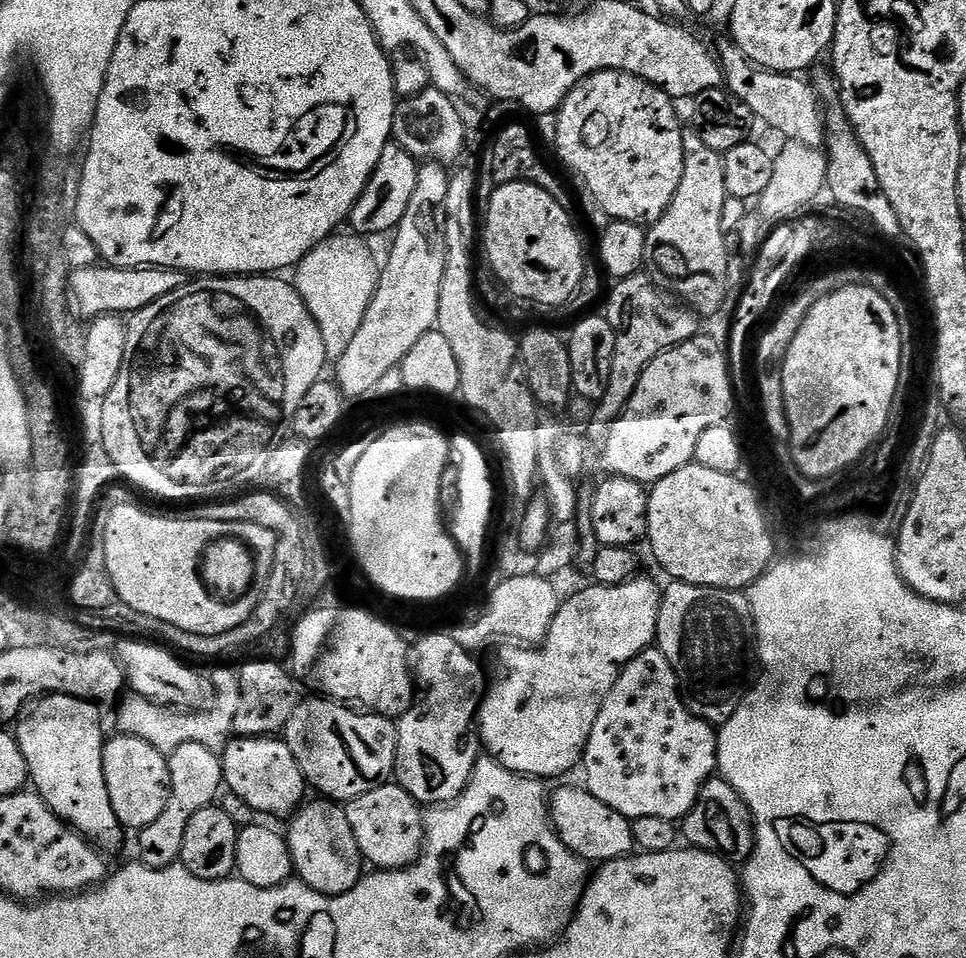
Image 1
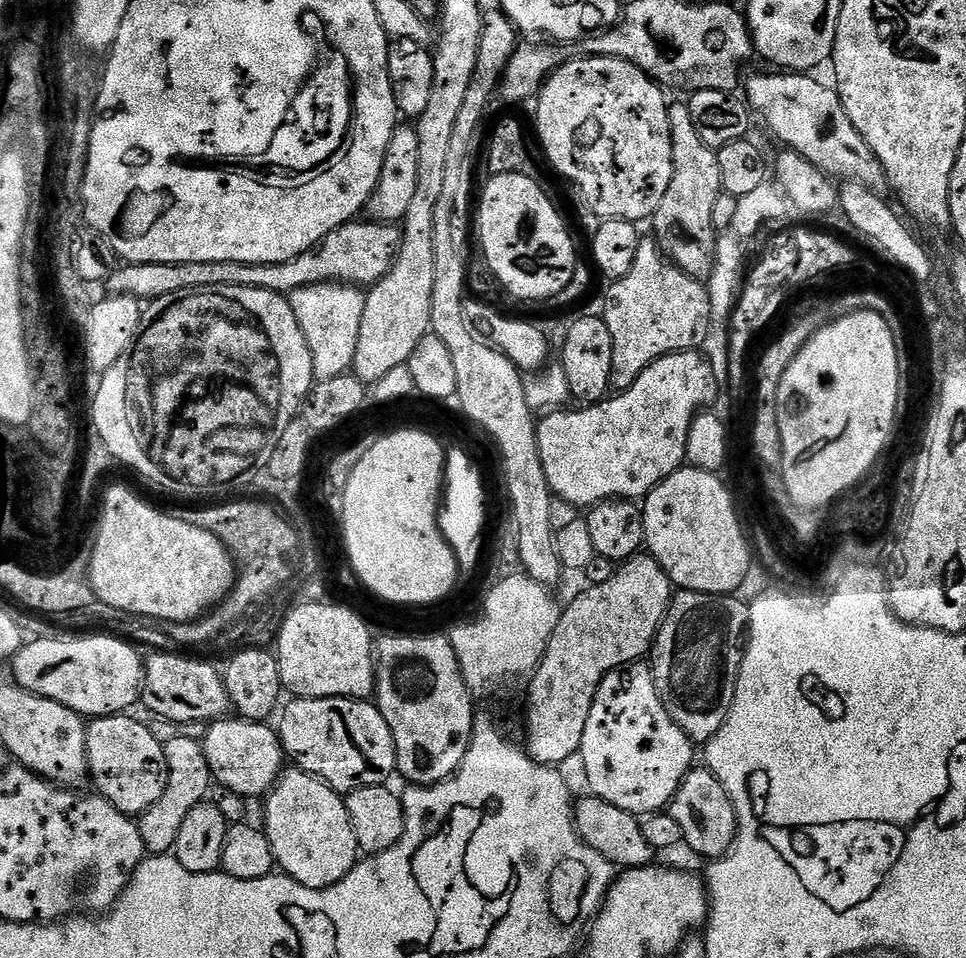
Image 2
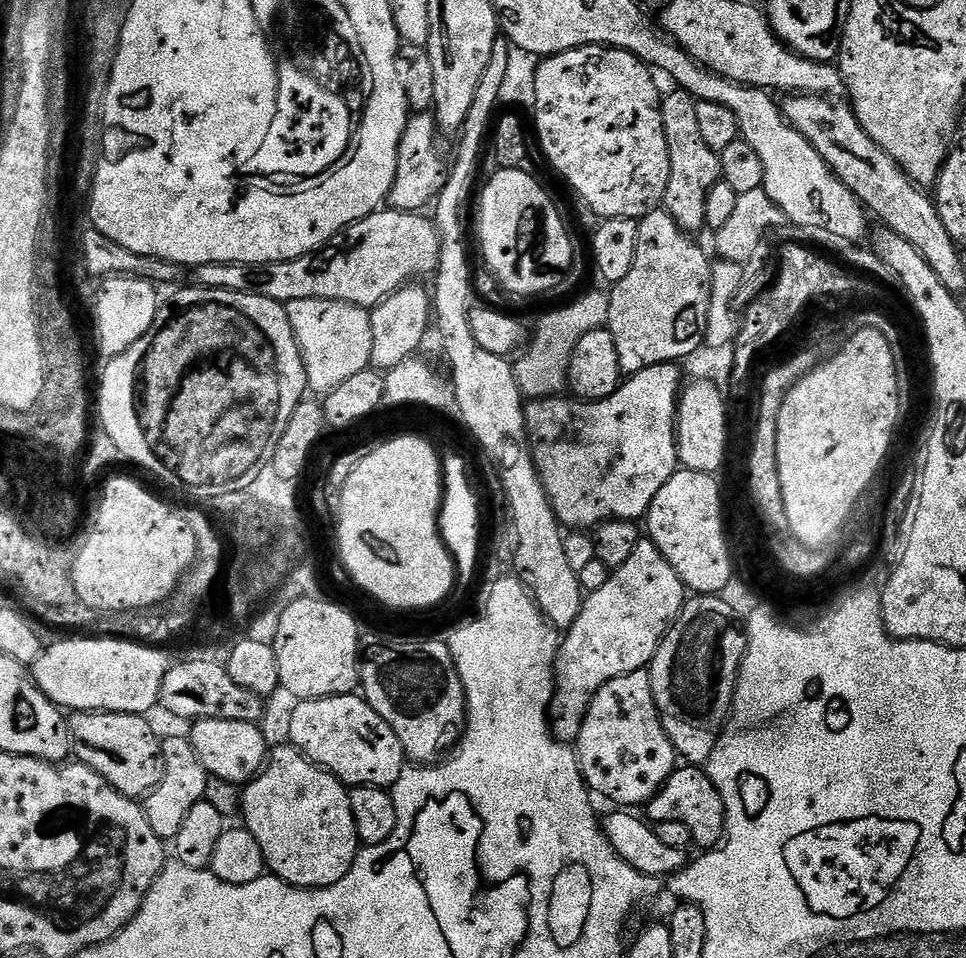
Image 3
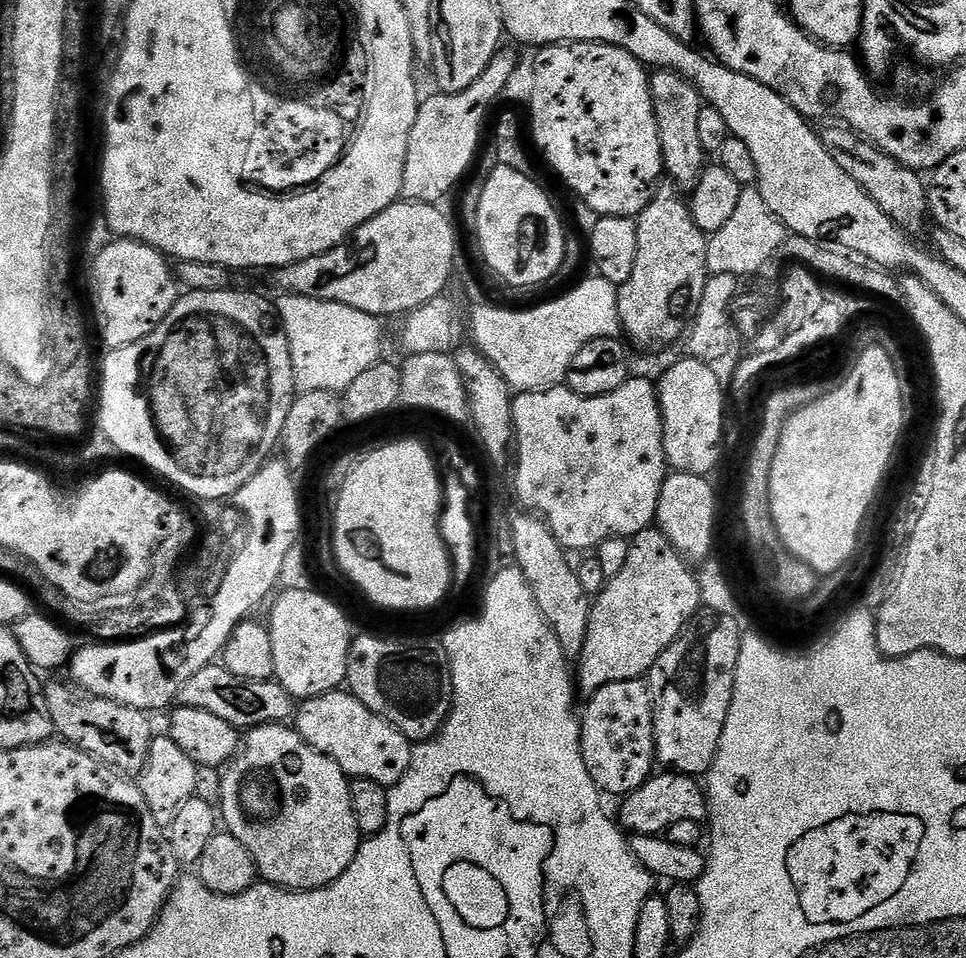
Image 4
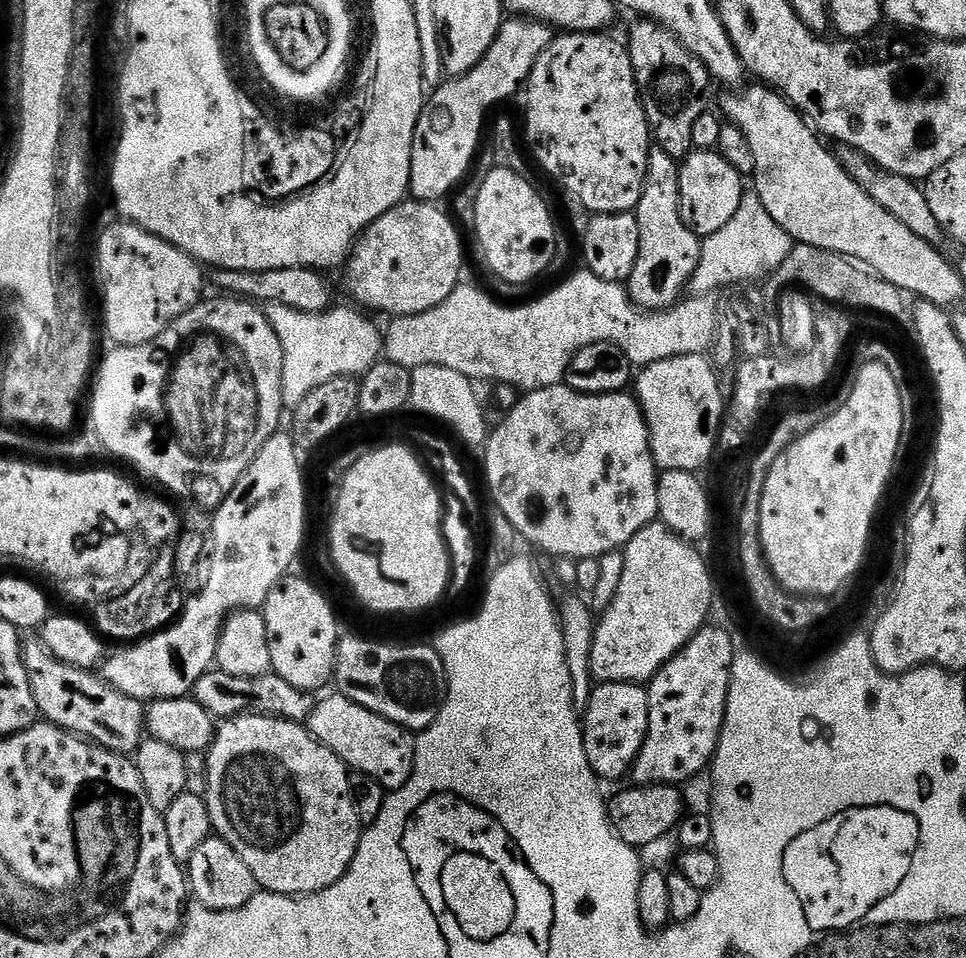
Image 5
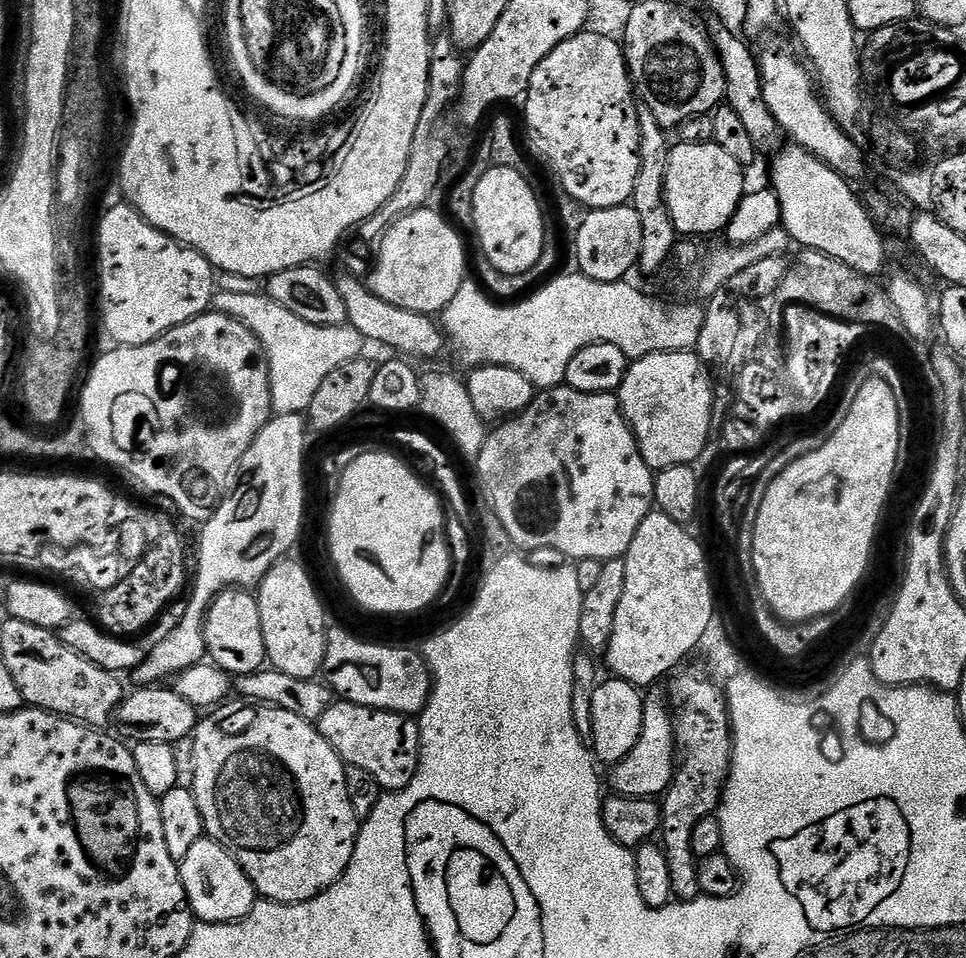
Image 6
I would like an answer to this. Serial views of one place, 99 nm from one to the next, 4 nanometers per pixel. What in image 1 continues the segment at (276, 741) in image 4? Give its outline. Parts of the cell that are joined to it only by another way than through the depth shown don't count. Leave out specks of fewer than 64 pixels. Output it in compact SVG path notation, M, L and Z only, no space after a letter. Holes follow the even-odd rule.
M327 798L315 799L309 799L291 817L292 825L286 828L292 867L295 875L306 886L318 890L324 896L341 896L365 875L366 861L358 850L358 838L354 838L354 830L350 830L350 818L346 818L344 808Z

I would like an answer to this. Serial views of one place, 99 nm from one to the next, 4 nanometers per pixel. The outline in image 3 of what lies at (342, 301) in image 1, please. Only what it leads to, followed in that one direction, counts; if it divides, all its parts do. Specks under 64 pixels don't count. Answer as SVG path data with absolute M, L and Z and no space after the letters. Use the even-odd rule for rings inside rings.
M302 298L302 302L284 305L284 309L290 318L294 338L300 347L308 387L313 393L333 392L338 390L338 386L342 386L342 382L354 378L354 374L369 371L374 346L369 309L337 300L318 298Z

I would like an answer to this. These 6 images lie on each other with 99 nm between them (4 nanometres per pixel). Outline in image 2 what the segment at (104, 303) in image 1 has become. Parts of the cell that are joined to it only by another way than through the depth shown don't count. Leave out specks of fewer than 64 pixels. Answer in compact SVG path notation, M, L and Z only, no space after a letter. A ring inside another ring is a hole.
M353 222L343 224L338 230L330 233L326 239L304 252L298 258L290 258L281 264L239 264L238 262L182 262L181 264L133 264L131 266L117 267L116 271L107 281L107 291L115 296L128 296L133 300L151 302L160 300L170 294L189 292L195 288L209 288L210 286L246 286L258 290L270 290L281 294L291 294L294 290L314 286L315 284L351 284L353 286L374 286L382 280L396 261L396 255L400 253L402 232L396 224L381 224L379 222L367 222L360 224Z

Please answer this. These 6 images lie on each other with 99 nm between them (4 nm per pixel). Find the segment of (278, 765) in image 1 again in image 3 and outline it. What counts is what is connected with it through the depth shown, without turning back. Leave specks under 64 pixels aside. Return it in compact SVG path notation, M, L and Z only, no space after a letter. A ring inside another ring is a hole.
M210 718L195 721L191 728L190 739L194 754L198 754L198 762L202 762L209 776L217 776L231 784L243 786L253 780L262 771L270 755L270 743L264 737L260 724Z

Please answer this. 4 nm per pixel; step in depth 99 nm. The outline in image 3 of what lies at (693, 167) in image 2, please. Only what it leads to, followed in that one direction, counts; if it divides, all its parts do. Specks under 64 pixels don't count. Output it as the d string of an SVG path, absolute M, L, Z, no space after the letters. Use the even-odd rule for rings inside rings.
M672 90L660 102L662 126L666 134L666 146L670 150L670 182L666 182L663 207L678 222L683 232L696 234L705 227L706 194L721 183L720 157L702 139L702 129L698 126L698 101L688 92Z

